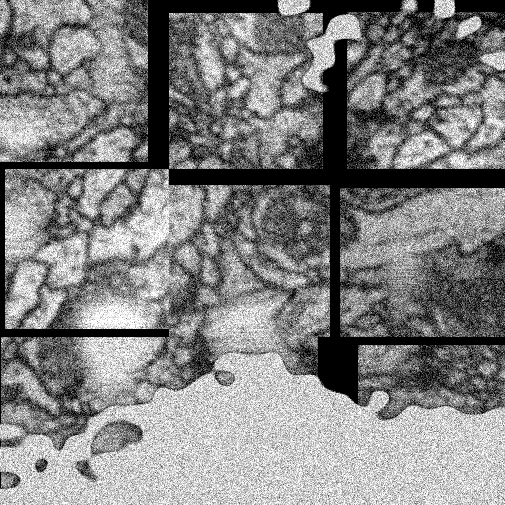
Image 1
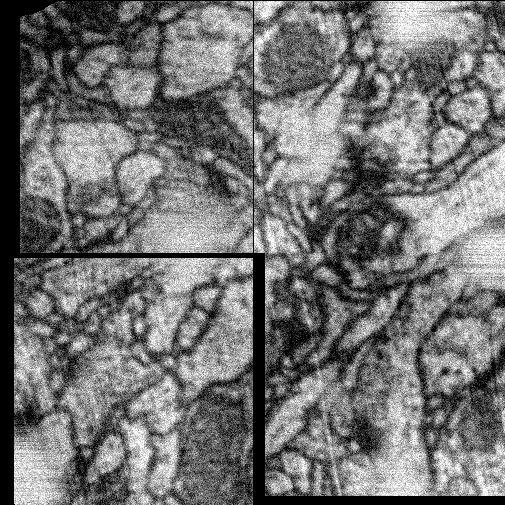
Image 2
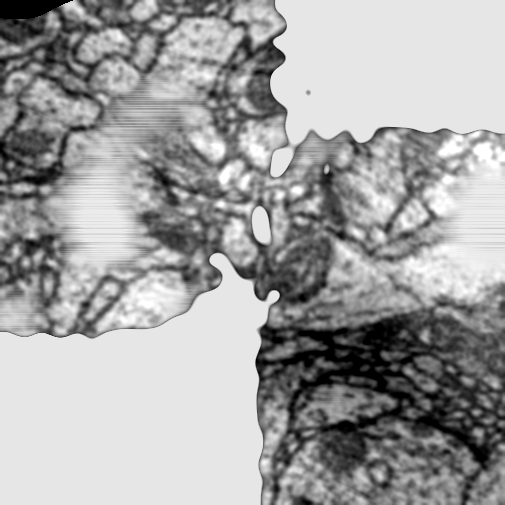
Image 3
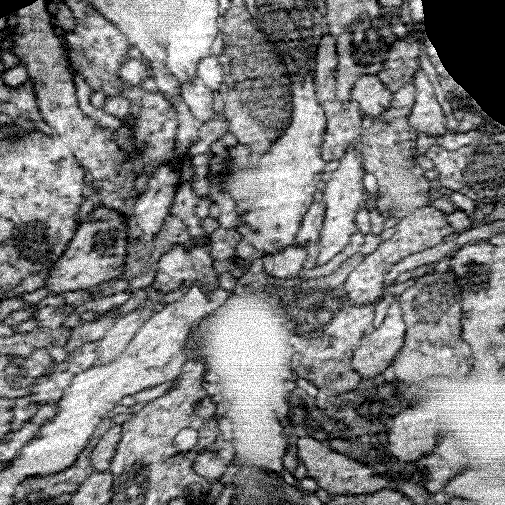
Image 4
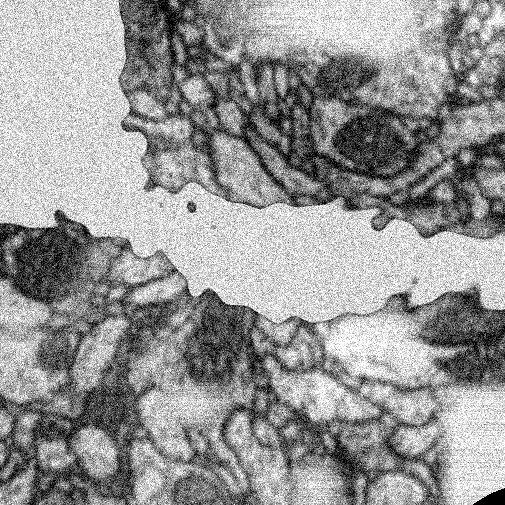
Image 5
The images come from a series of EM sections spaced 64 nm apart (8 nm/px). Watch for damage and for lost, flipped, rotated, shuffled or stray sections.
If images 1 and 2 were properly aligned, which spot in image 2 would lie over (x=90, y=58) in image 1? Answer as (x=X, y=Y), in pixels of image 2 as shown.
(x=154, y=175)

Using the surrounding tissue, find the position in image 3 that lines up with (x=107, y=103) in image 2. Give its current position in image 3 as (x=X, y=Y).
(x=93, y=77)

